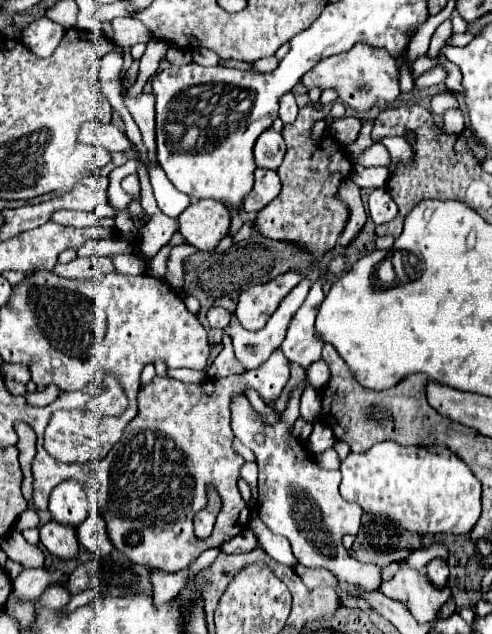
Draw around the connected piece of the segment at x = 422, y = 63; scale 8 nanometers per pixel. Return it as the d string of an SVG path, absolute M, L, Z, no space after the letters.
M420 56L414 64L412 64L412 76L414 74L424 74L426 70L430 70L430 68L434 68L436 66L436 60L428 60L426 56Z

